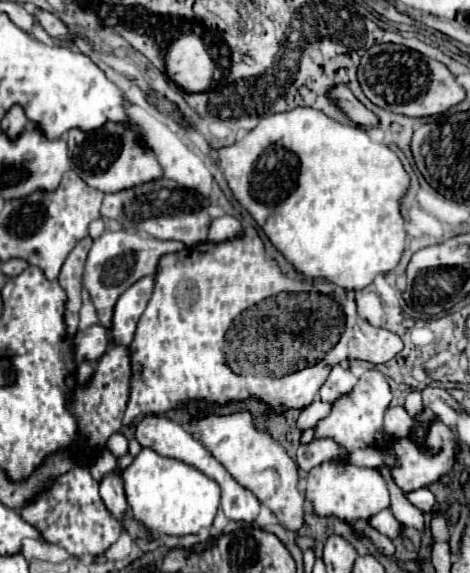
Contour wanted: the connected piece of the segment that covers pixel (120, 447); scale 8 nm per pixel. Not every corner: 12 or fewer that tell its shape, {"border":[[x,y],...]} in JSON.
{"border":[[114,434],[106,448],[114,456],[128,452],[128,440],[122,434]]}

